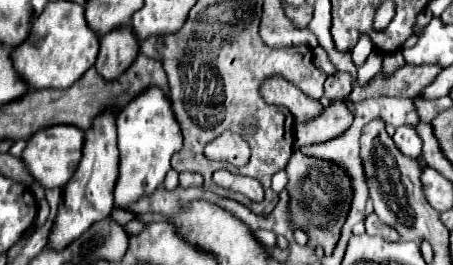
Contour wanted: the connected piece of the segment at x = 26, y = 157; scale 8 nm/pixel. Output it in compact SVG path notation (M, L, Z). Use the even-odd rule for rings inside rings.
M54 125L34 133L26 141L26 149L22 153L22 161L32 179L38 181L44 189L62 189L78 167L78 161L82 157L82 139L84 131L78 131L78 127L70 125Z

